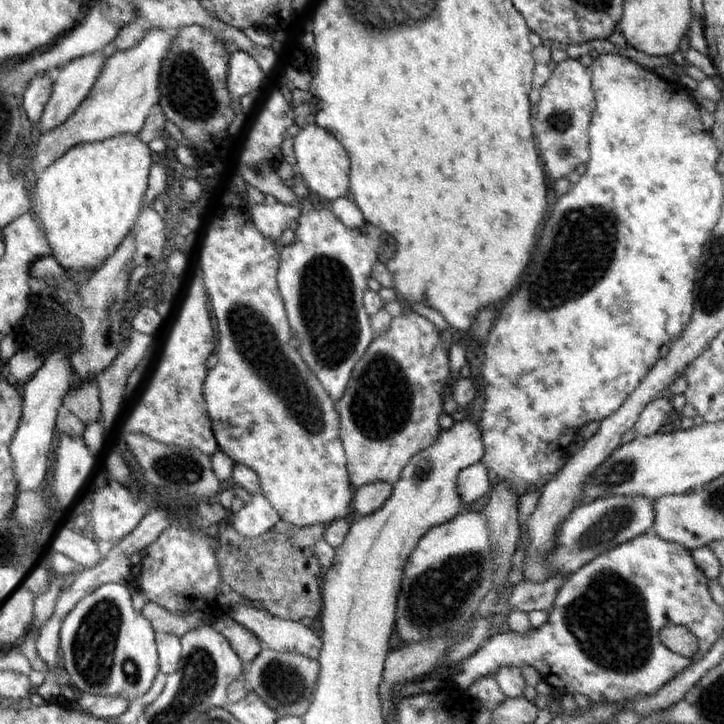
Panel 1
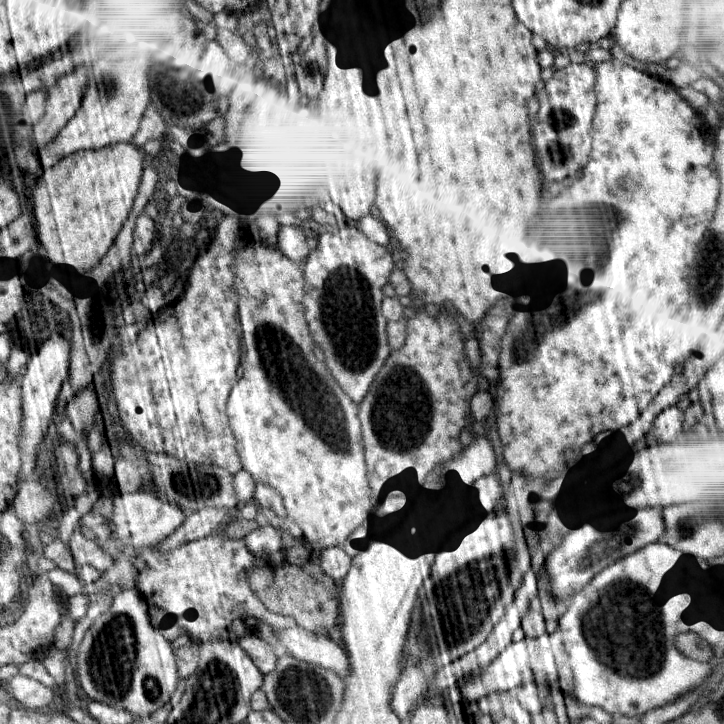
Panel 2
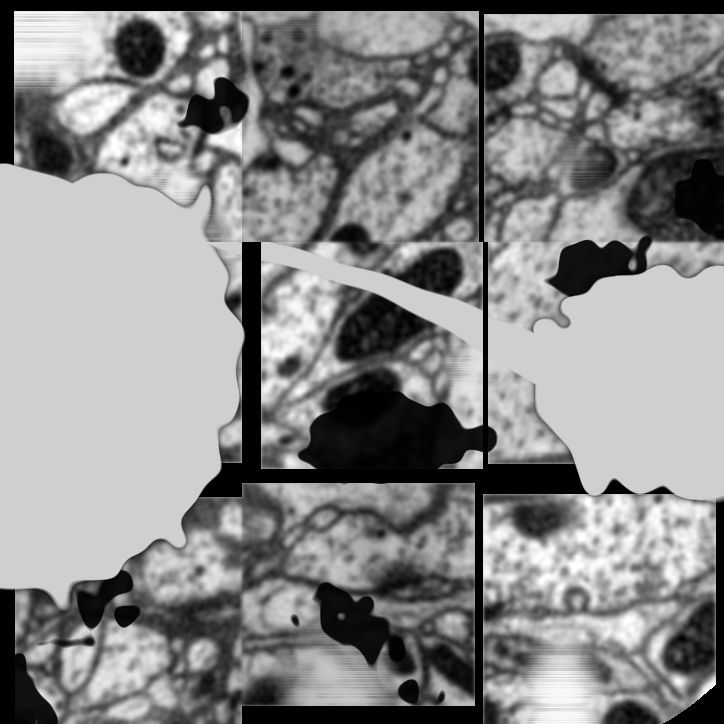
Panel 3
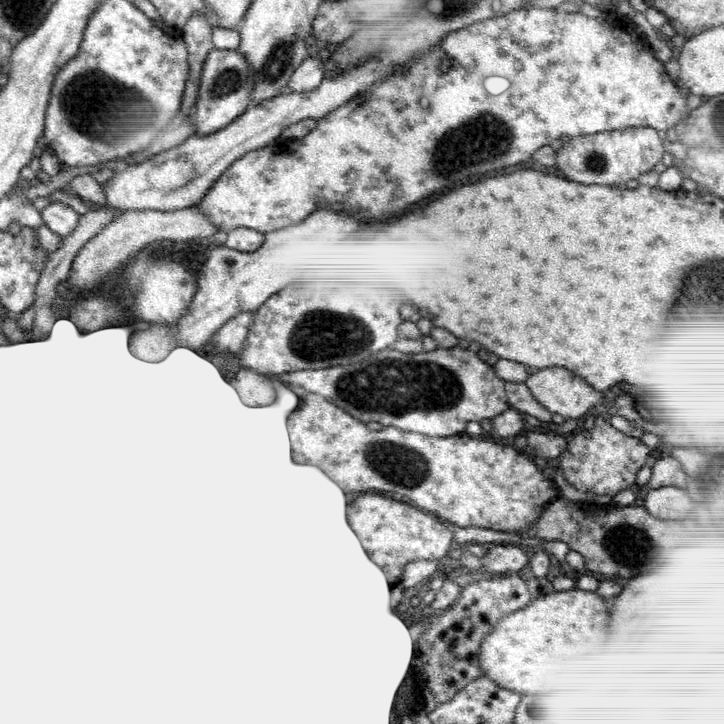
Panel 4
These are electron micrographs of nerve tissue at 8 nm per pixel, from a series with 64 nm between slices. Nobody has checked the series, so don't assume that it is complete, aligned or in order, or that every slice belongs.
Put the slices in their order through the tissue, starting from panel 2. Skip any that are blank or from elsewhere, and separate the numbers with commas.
2, 1, 4, 3

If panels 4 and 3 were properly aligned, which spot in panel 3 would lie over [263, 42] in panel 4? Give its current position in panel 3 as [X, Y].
[436, 678]

